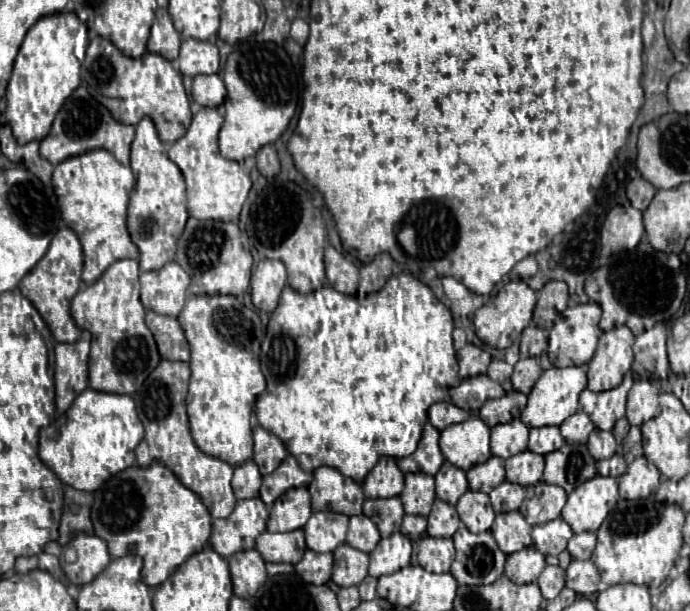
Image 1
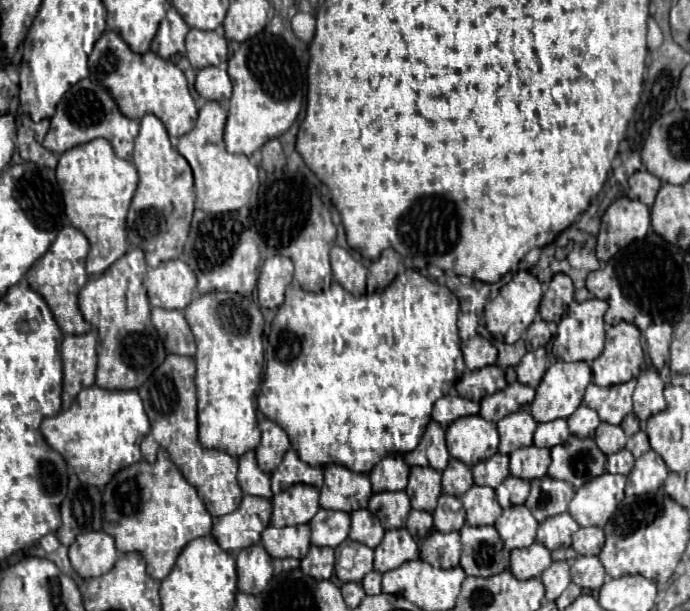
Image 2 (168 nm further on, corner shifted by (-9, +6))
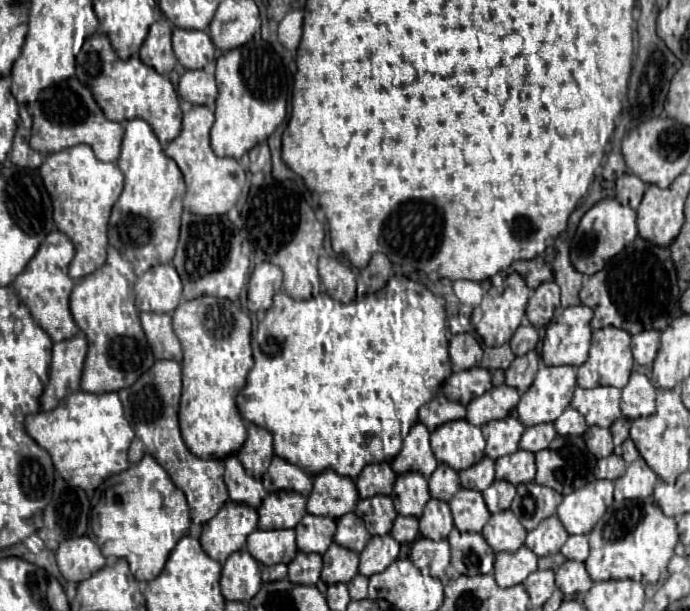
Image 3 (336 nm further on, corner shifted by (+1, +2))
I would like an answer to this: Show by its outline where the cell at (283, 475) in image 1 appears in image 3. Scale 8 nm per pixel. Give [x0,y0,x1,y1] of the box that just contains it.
[262,457,312,497]

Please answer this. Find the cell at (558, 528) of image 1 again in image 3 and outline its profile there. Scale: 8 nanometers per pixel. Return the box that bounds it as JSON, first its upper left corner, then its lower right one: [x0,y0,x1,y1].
[526,515,568,557]

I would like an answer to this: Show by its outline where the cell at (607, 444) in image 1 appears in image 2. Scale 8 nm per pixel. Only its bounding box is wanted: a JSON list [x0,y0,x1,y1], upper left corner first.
[596,423,626,455]

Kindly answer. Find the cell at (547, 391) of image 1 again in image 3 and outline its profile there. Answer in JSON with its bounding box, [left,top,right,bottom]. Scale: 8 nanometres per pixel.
[516,367,576,427]

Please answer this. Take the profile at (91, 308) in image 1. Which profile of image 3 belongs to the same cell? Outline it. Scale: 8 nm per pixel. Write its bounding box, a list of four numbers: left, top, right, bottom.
[70,247,154,393]

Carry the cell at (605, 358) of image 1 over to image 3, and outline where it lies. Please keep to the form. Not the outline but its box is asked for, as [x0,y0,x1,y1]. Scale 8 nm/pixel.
[578,327,634,389]

